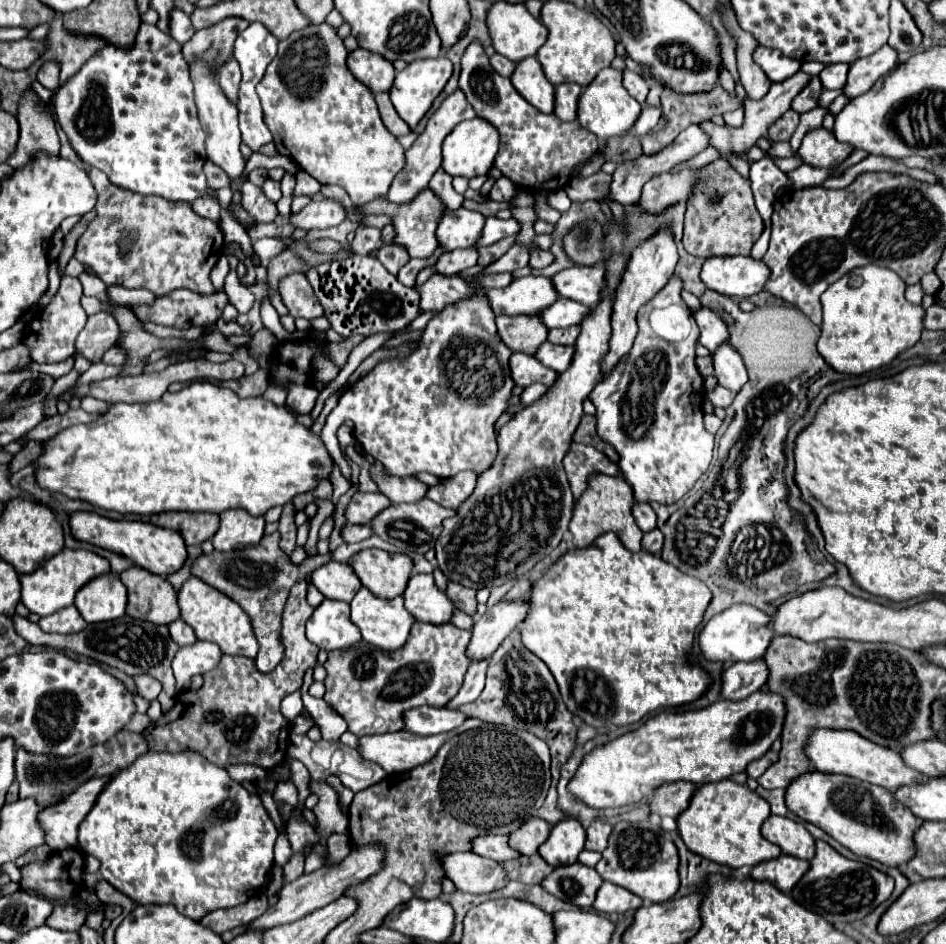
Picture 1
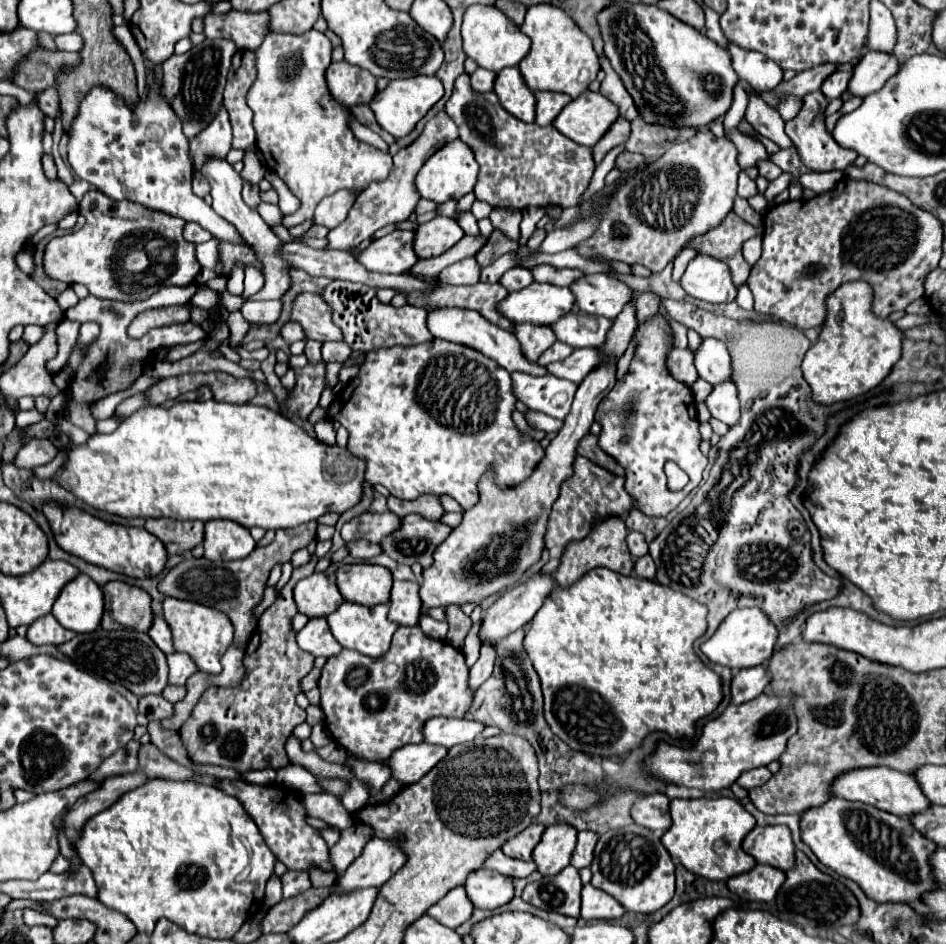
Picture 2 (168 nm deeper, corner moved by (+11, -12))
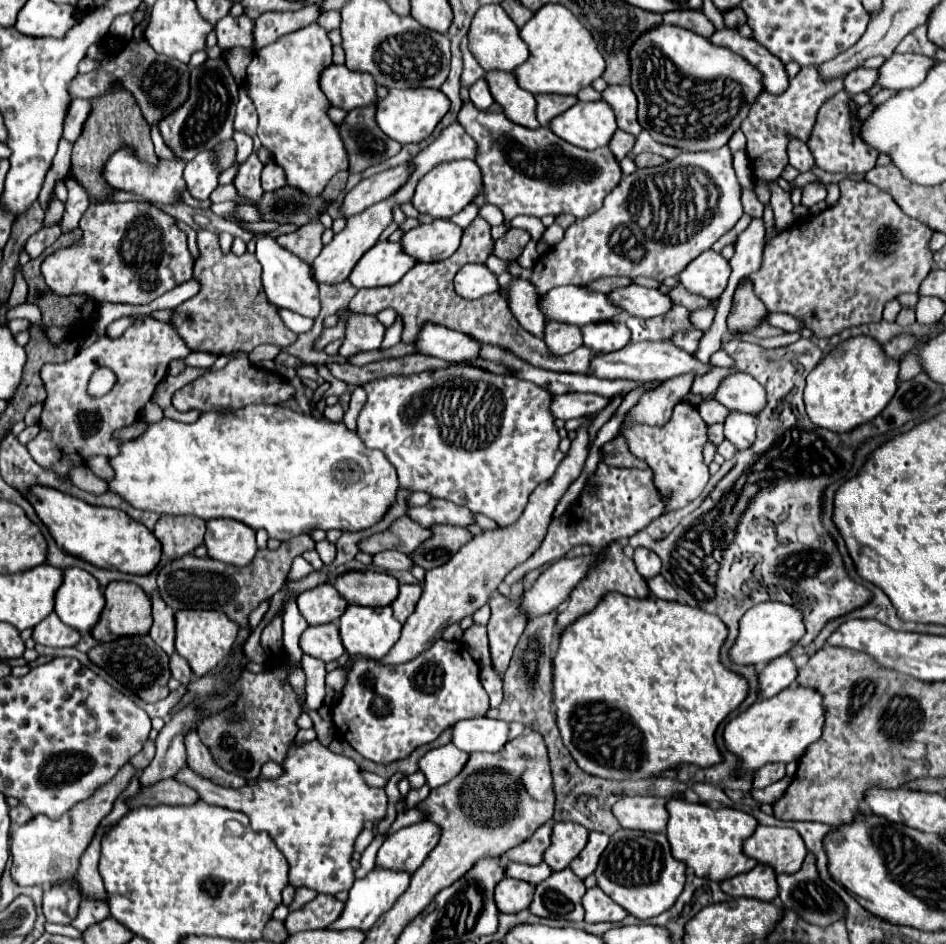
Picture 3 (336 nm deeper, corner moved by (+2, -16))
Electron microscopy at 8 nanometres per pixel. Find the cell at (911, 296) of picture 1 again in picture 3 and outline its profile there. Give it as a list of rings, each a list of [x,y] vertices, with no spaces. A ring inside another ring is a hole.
[[[892,300],[885,305],[883,310],[883,319],[888,322],[894,322],[902,306],[898,300]]]

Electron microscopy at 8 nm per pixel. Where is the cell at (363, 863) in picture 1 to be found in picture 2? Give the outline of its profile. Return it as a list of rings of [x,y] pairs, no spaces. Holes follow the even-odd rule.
[[[372,838],[364,846],[360,858],[356,858],[340,876],[336,892],[352,892],[370,886],[382,886],[390,876],[394,876],[402,868],[404,862],[406,854],[400,848],[398,840]]]

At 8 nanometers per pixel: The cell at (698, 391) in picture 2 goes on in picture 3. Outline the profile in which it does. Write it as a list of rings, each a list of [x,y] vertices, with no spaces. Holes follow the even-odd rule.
[[[705,398],[701,404],[699,404],[699,414],[701,418],[707,422],[707,424],[715,424],[715,422],[723,422],[727,412],[727,408],[715,400],[715,398]]]

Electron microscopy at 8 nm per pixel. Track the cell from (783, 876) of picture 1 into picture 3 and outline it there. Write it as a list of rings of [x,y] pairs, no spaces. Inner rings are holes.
[[[757,864],[753,870],[733,876],[721,882],[721,890],[733,898],[757,898],[763,902],[773,902],[779,894],[777,874],[765,864]]]

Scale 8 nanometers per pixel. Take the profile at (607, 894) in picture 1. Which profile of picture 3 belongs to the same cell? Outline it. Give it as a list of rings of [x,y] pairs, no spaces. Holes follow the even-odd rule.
[[[599,886],[587,890],[587,894],[583,896],[583,908],[585,922],[621,922],[627,916],[627,912]]]

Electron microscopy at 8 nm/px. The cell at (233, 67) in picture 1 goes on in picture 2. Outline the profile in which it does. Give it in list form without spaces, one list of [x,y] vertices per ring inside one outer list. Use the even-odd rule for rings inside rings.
[[[222,108],[216,114],[216,118],[208,124],[208,128],[190,142],[192,166],[200,170],[204,166],[204,156],[226,158],[230,148],[232,148],[232,128],[228,120],[228,112],[226,108]]]

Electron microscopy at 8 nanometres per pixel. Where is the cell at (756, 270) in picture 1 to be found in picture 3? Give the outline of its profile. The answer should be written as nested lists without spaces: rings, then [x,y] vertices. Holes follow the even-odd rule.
[[[707,250],[679,274],[679,282],[693,294],[717,300],[727,288],[729,274],[729,260],[713,250]]]

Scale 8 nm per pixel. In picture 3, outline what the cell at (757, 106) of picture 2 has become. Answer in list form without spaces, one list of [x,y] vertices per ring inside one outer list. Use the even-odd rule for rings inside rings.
[[[789,136],[789,144],[787,144],[787,154],[789,154],[789,164],[793,168],[797,168],[799,172],[807,172],[811,170],[815,164],[813,164],[813,156],[807,148],[807,144],[799,138],[793,138]]]

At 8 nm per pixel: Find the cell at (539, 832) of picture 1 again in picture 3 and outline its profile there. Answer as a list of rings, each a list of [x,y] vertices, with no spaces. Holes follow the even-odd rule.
[[[549,820],[547,824],[543,824],[529,840],[525,840],[523,844],[519,844],[517,848],[511,848],[505,858],[511,862],[523,862],[523,864],[541,864],[543,862],[543,852],[549,846],[549,838],[551,838],[551,828],[553,828],[553,820]]]

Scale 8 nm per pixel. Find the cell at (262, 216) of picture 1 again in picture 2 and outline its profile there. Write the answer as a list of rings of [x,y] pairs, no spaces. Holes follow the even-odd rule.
[[[244,180],[244,188],[242,188],[242,198],[244,202],[248,202],[250,208],[256,208],[260,204],[260,188],[256,184],[250,184]]]

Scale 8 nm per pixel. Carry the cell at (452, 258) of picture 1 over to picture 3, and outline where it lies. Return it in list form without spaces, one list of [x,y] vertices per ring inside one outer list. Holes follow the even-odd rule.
[[[465,264],[455,276],[455,290],[461,298],[477,300],[485,294],[497,292],[499,284],[485,264]]]

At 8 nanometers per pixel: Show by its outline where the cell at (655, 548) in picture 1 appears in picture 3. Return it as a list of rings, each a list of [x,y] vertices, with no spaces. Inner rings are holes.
[[[661,574],[649,578],[649,580],[647,580],[647,586],[649,586],[651,594],[657,596],[657,598],[663,598],[663,600],[677,600],[677,592],[673,590],[673,586],[671,586]]]

